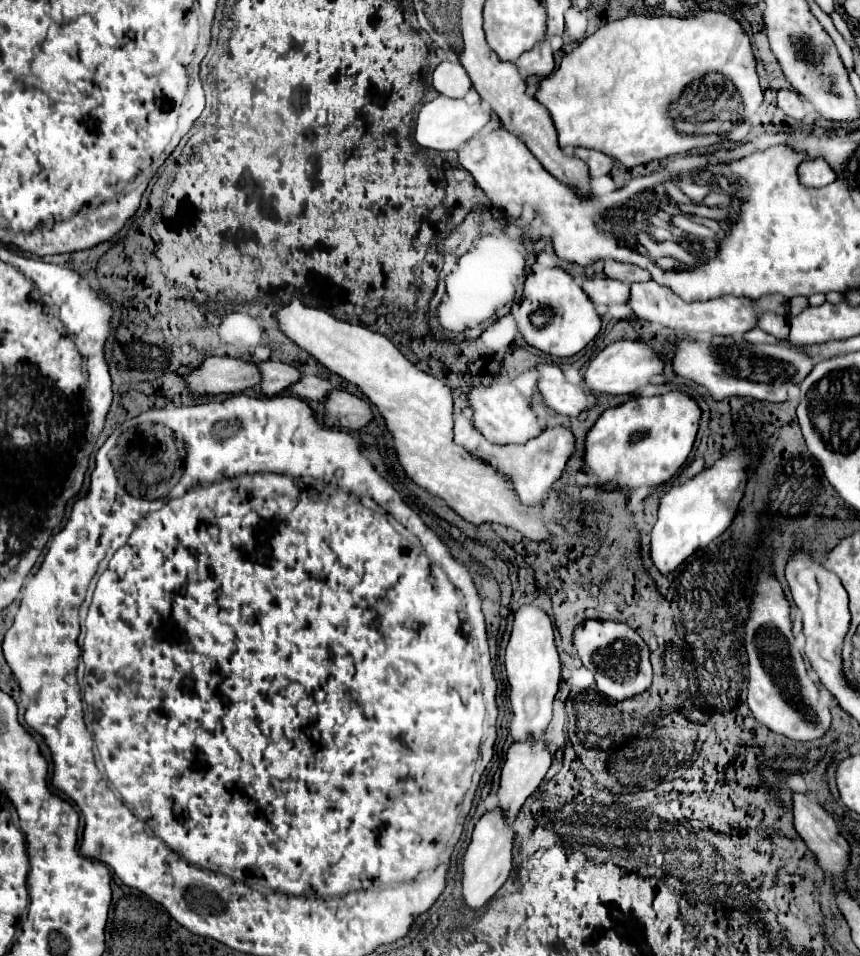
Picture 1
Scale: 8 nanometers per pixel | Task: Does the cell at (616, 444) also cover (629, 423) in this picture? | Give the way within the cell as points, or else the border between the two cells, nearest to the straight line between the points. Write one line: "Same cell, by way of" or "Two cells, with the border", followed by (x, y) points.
Same cell, by way of (618, 432)

